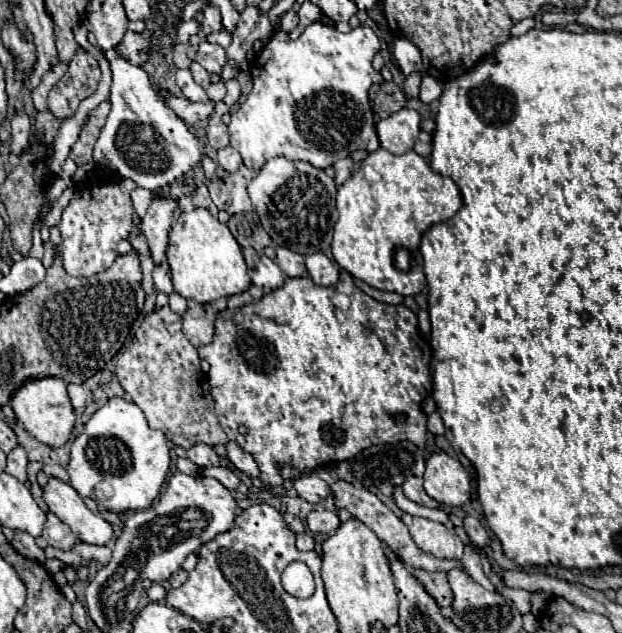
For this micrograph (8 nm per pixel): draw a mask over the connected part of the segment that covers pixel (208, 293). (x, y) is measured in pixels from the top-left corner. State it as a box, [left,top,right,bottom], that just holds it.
[167,209,251,303]

